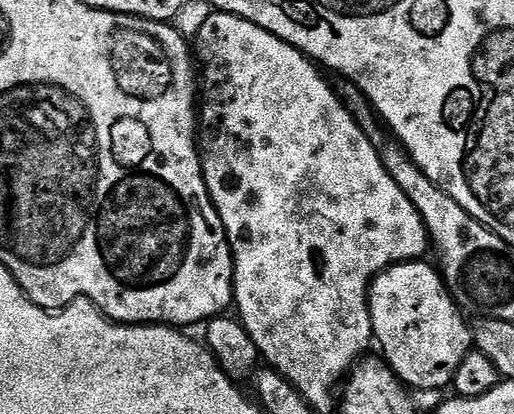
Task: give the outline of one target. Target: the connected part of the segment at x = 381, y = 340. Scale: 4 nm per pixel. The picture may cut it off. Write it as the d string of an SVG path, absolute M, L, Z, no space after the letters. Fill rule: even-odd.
M428 261L388 267L368 289L368 308L375 346L380 346L379 354L400 382L417 392L440 393L451 384L458 365L462 365L474 344L472 327L464 320L465 312L453 299L441 272L433 264L432 267Z

